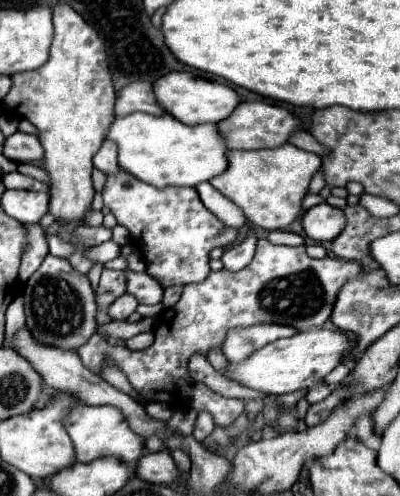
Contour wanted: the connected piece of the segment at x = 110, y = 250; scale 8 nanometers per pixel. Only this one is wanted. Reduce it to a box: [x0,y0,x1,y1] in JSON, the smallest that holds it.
[85,241,119,263]

